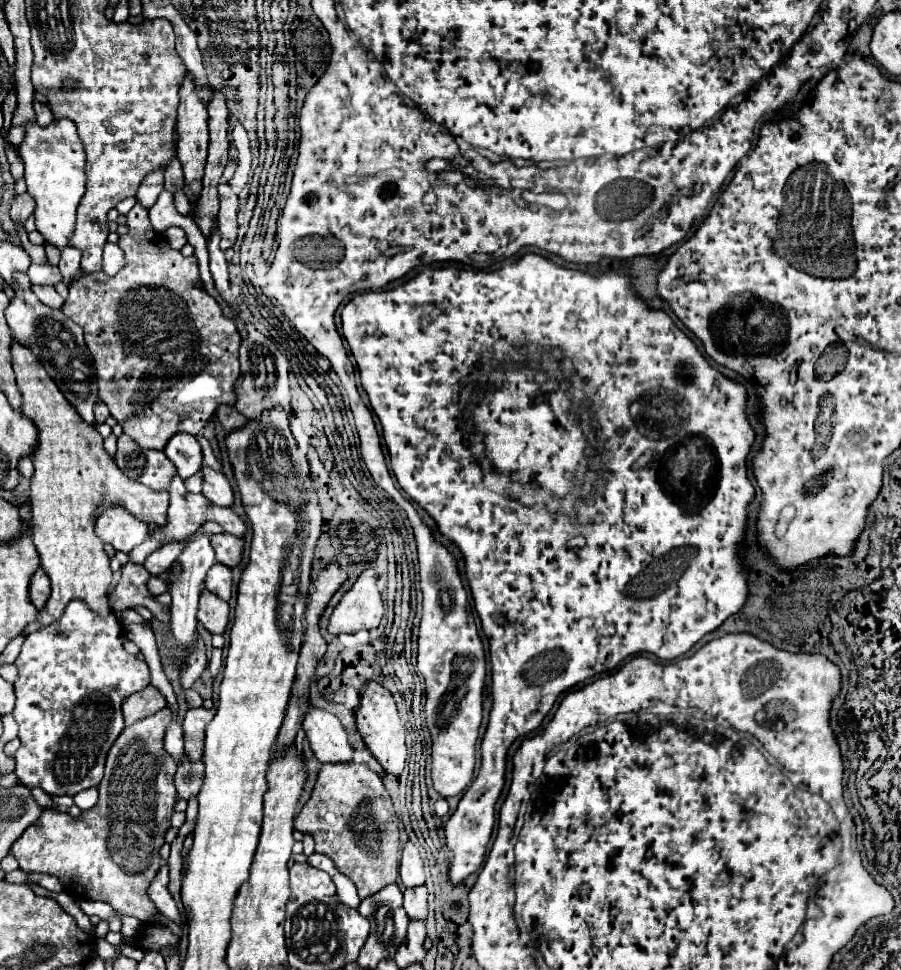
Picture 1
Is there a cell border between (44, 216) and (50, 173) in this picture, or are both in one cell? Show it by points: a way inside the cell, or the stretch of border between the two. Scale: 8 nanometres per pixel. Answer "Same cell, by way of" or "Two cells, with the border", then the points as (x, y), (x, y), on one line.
Same cell, by way of (53, 214)

